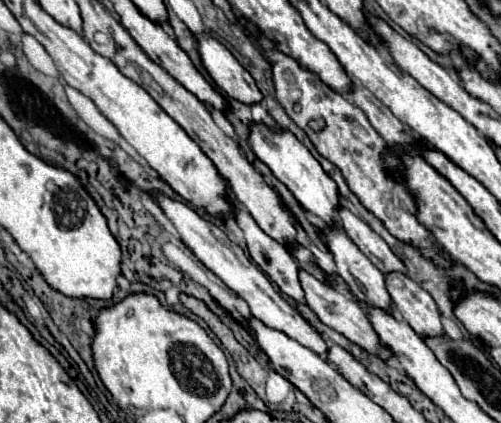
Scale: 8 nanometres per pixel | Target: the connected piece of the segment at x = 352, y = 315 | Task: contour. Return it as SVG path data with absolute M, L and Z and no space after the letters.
M298 267L298 279L300 279L302 291L304 291L306 305L320 317L320 321L322 321L324 325L328 325L328 327L332 327L334 331L342 333L346 339L350 339L352 343L360 345L360 347L366 349L368 353L374 353L374 355L378 355L378 357L382 357L382 359L390 359L390 357L392 357L392 351L390 351L388 347L384 347L384 345L378 341L378 335L374 333L374 329L372 329L372 325L370 325L366 313L362 311L362 307L360 307L354 299L350 299L350 297L338 293L336 289L332 289L332 287L326 285L326 283L322 285L322 281L318 281L314 275L306 273L306 271L300 269L300 267Z

